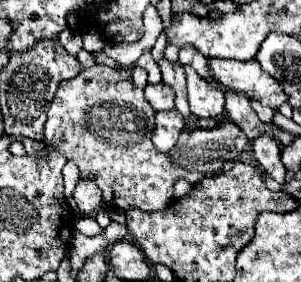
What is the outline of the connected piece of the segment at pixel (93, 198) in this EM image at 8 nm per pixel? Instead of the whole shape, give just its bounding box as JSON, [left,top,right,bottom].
[73,181,101,215]

